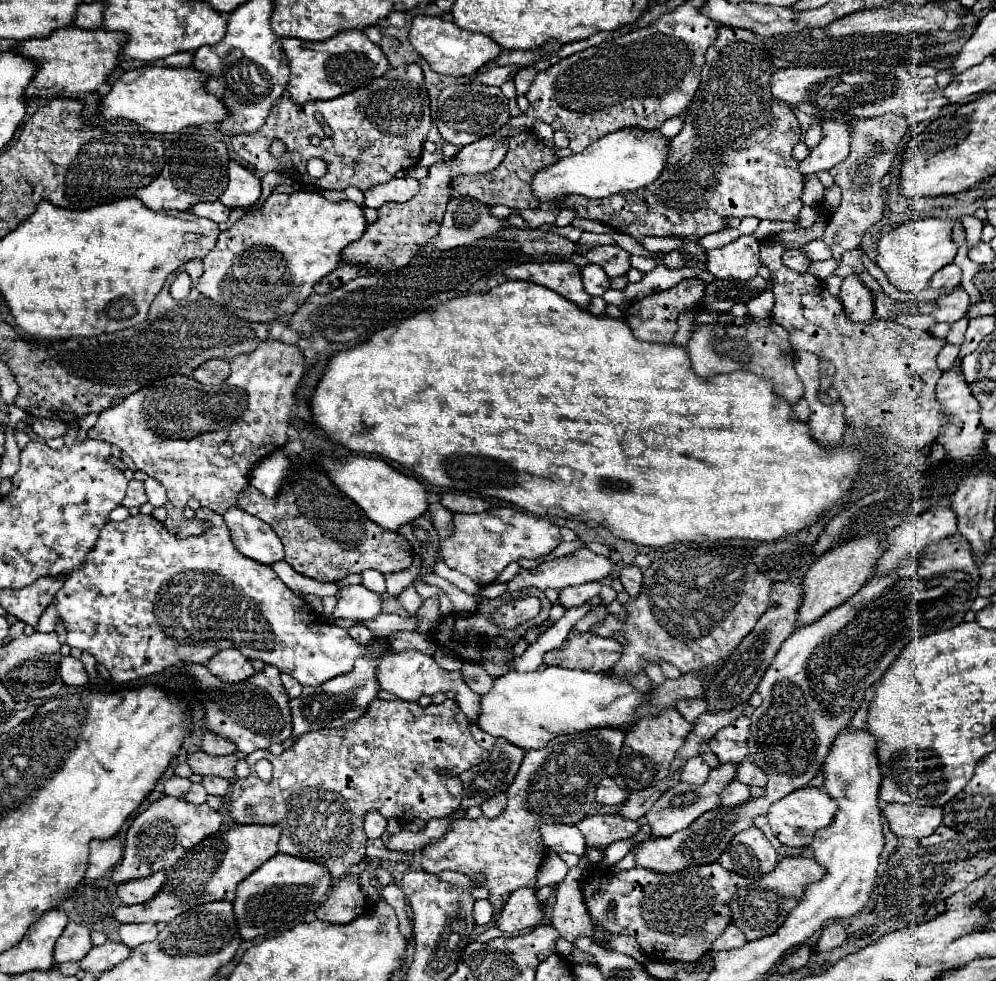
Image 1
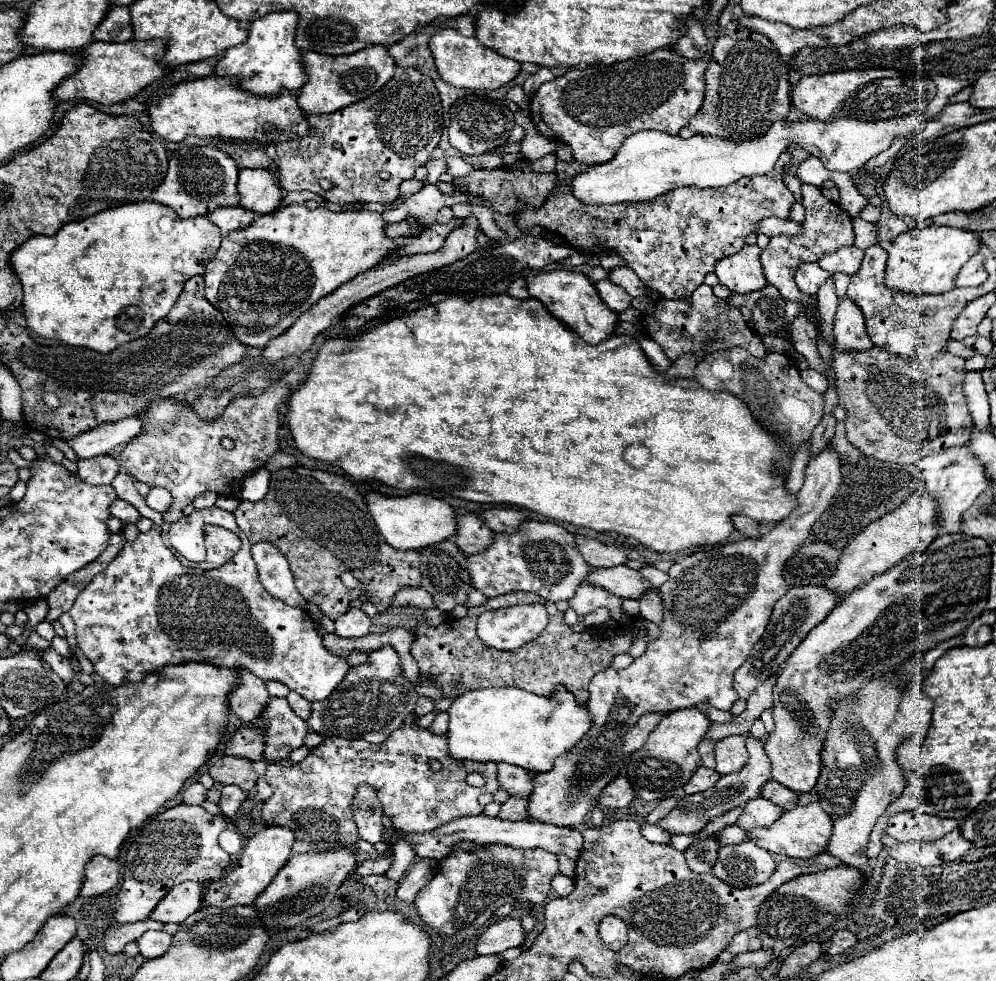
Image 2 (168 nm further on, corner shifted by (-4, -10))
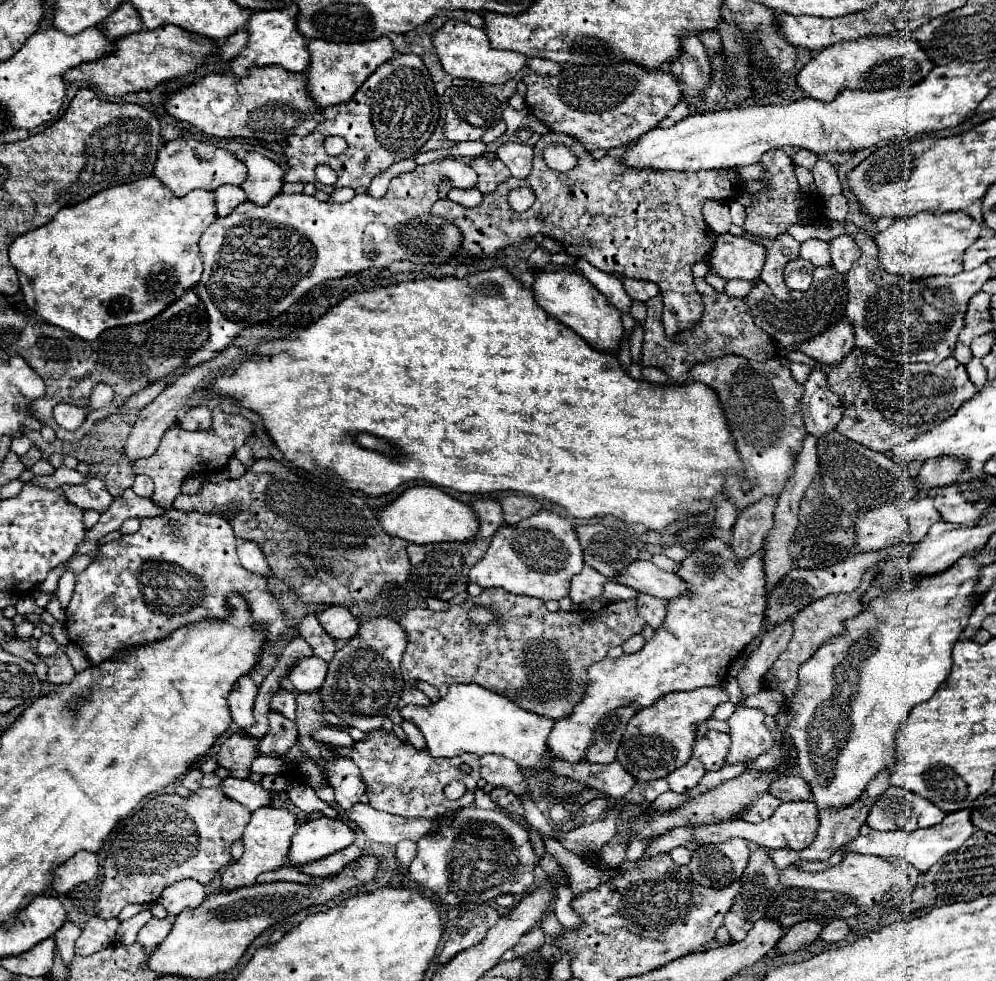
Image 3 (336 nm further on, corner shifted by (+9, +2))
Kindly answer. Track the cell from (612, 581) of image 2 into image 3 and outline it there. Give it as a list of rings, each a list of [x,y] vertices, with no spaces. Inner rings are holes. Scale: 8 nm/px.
[[[643,560],[625,566],[613,580],[629,588],[635,588],[637,592],[645,592],[663,600],[675,598],[689,590],[689,586],[677,574],[665,572],[653,566],[651,562],[643,562]]]

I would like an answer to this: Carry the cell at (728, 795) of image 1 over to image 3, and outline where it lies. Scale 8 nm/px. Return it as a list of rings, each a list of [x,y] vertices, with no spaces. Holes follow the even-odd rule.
[[[765,792],[749,808],[745,808],[745,812],[741,812],[737,818],[743,818],[747,822],[763,822],[765,818],[769,818],[775,812],[775,808],[779,804],[781,804],[779,798],[775,798],[773,794]]]

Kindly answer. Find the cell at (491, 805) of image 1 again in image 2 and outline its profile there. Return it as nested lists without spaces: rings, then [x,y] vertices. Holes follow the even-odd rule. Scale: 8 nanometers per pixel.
[[[508,798],[502,804],[502,810],[500,810],[498,816],[506,818],[506,820],[528,820],[526,808],[528,808],[526,800],[522,800],[522,798]]]

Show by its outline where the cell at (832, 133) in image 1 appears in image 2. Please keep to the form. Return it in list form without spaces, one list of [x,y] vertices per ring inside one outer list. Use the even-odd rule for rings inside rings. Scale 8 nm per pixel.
[[[916,110],[904,116],[894,116],[888,120],[858,120],[858,118],[836,118],[822,122],[816,118],[808,120],[778,120],[766,134],[736,142],[720,136],[696,134],[692,138],[670,136],[664,132],[642,130],[632,134],[614,160],[606,164],[596,164],[586,168],[572,178],[572,192],[578,200],[586,204],[618,204],[618,202],[644,202],[654,200],[674,188],[694,186],[694,188],[720,188],[738,182],[744,176],[768,174],[782,152],[790,144],[804,148],[808,154],[822,160],[822,164],[832,172],[856,172],[870,158],[888,150],[896,138],[916,136],[926,130],[928,116],[924,110]]]

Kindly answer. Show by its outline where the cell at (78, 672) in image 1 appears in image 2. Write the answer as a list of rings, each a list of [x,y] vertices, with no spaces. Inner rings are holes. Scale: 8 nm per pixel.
[[[46,648],[46,650],[38,650],[40,652],[40,658],[44,662],[48,662],[48,666],[62,678],[62,680],[72,680],[74,676],[74,670],[72,670],[72,664],[70,664],[70,658],[64,658],[64,656],[58,656],[52,648]]]

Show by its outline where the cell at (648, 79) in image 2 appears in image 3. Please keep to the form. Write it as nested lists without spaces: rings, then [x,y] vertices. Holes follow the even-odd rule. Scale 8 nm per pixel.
[[[617,62],[617,64],[607,64],[607,66],[569,66],[569,68],[563,68],[557,76],[525,74],[525,76],[523,76],[523,82],[525,82],[525,86],[527,86],[524,97],[525,100],[527,100],[527,107],[530,106],[528,107],[530,113],[537,117],[538,115],[535,114],[535,112],[532,112],[534,110],[533,108],[537,106],[537,108],[539,108],[539,120],[541,120],[543,124],[547,124],[551,132],[569,134],[569,136],[579,138],[579,142],[585,146],[587,152],[593,152],[593,150],[609,150],[609,148],[617,148],[617,146],[629,144],[629,142],[635,140],[637,136],[641,136],[641,134],[645,134],[647,130],[655,128],[663,118],[667,118],[669,110],[681,100],[681,86],[679,86],[677,78],[675,78],[669,70],[661,70],[661,68],[657,68],[657,70],[647,70],[647,68],[643,68],[641,64],[635,64],[635,62]]]

